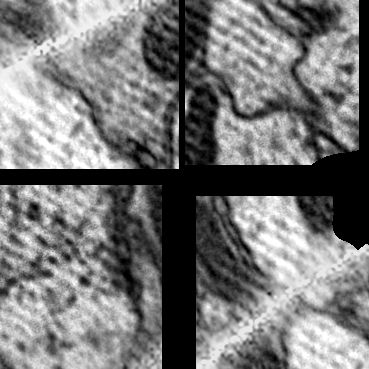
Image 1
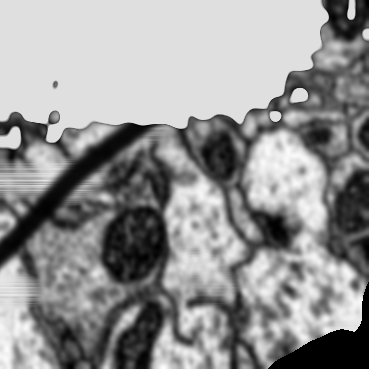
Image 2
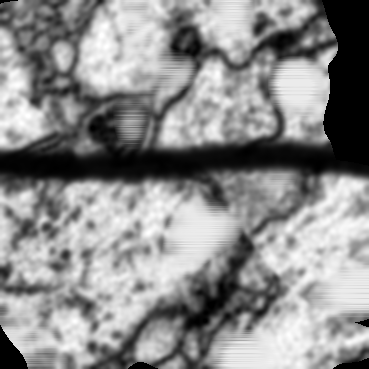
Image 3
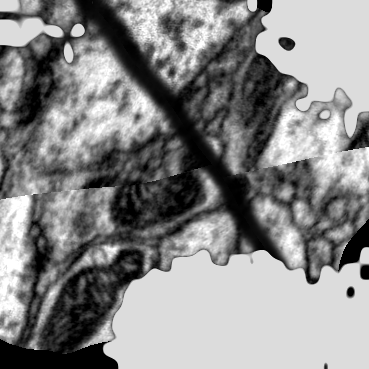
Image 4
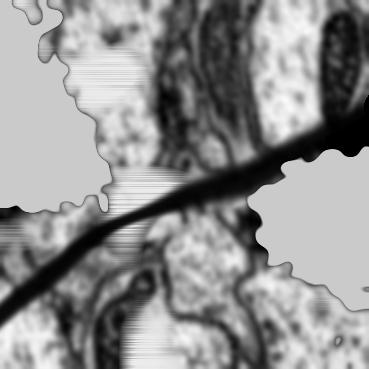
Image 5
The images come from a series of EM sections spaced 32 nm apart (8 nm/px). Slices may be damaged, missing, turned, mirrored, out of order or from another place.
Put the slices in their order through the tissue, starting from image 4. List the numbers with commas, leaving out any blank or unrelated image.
4, 5, 3, 1, 2

